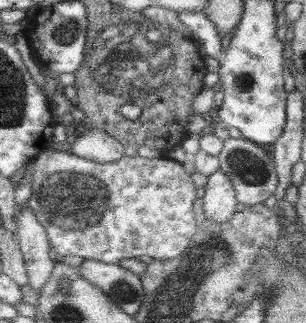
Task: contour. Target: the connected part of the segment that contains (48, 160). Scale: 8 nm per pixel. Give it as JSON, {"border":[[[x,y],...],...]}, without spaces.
{"border":[[[50,149],[32,161],[35,163],[33,194],[28,206],[46,227],[58,259],[68,254],[117,264],[142,255],[156,260],[173,260],[184,253],[199,230],[195,211],[197,188],[182,160],[178,162],[177,155],[146,158],[124,154],[118,162],[98,163],[70,152]]]}

